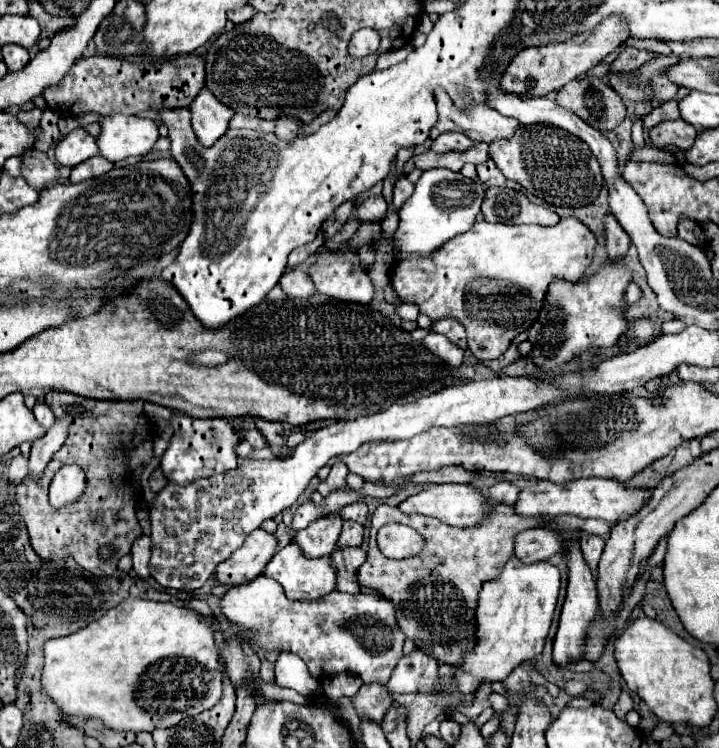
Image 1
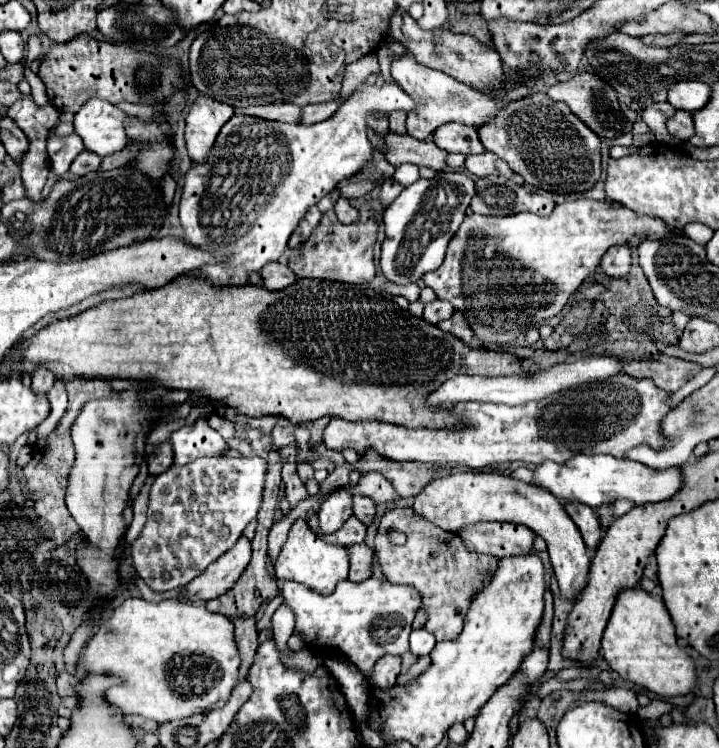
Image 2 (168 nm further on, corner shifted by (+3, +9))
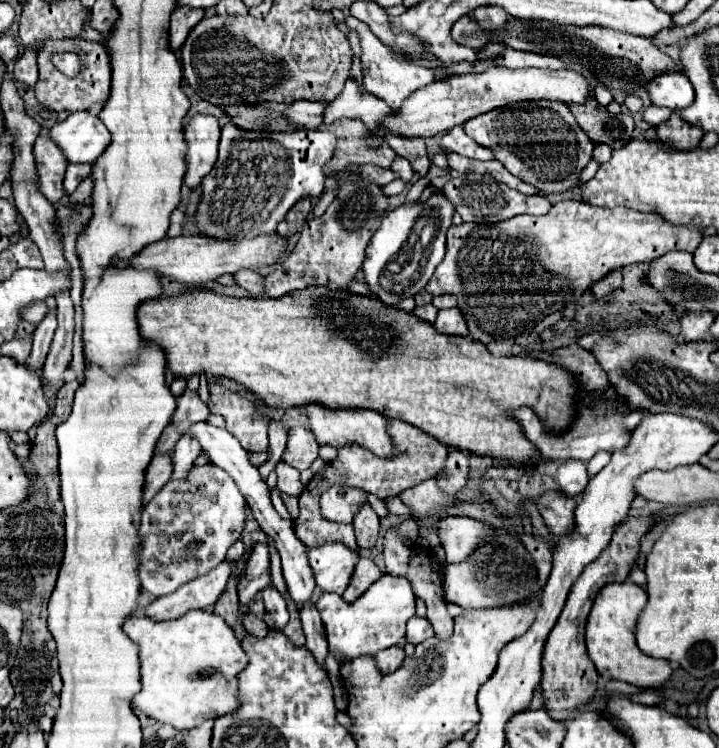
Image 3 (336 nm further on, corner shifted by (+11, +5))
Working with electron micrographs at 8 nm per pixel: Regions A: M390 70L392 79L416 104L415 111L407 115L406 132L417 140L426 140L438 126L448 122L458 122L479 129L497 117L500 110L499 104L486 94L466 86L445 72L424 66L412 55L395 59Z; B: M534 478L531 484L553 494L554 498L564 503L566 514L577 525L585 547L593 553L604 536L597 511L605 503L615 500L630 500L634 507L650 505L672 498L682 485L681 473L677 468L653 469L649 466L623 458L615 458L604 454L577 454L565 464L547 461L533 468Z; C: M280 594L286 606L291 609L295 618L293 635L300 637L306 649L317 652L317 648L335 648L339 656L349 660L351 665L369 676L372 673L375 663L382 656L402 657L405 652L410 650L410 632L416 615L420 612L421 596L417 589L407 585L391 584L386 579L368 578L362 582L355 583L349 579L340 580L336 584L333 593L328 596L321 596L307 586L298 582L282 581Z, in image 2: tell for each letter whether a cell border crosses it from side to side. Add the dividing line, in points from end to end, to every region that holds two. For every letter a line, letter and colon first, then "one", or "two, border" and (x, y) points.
A: one
B: two, border (564, 503), (566, 501), (579, 501), (585, 503), (596, 512)
C: one

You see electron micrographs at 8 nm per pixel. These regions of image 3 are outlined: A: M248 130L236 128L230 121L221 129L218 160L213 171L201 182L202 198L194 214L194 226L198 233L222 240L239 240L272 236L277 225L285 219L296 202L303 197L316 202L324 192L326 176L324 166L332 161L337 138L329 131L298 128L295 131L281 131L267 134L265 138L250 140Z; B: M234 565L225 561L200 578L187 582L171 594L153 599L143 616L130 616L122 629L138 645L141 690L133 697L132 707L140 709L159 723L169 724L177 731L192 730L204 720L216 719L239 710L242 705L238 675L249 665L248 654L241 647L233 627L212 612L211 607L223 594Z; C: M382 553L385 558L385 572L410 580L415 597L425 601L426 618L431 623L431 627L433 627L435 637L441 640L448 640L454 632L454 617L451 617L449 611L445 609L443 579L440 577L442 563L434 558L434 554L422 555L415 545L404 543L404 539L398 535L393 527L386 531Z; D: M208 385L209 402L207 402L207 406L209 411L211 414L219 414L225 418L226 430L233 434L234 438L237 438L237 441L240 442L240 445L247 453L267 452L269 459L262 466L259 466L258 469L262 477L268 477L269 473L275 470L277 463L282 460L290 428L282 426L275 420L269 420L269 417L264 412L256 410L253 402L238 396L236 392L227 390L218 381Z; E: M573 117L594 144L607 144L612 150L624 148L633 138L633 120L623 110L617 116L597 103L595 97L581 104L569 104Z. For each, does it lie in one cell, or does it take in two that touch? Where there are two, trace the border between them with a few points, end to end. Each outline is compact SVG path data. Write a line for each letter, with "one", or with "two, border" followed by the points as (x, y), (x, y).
A: one
B: two, border (210, 608), (188, 609), (178, 617), (163, 620), (155, 620), (143, 615)
C: one
D: two, border (270, 420), (267, 426), (266, 451)
E: one

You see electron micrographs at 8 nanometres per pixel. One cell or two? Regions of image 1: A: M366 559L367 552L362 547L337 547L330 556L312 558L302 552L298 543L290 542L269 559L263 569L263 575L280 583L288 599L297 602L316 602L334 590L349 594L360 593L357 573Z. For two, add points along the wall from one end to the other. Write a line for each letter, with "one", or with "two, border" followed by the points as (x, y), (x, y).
A: two, border (330, 556), (335, 569), (336, 589)

